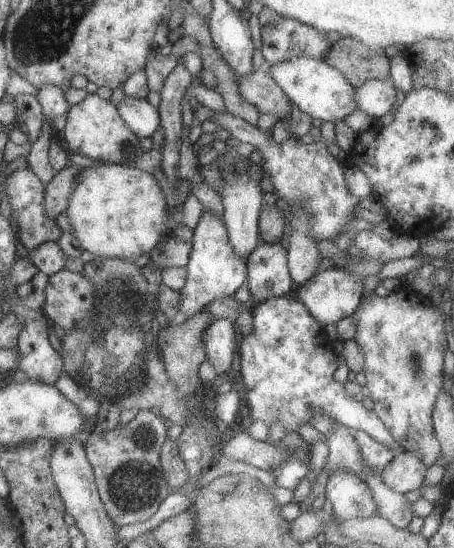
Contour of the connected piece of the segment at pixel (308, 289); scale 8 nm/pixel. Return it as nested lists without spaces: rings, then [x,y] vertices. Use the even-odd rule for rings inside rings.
[[[329,267],[319,270],[307,282],[294,287],[294,292],[295,296],[310,311],[311,316],[324,327],[356,311],[364,294],[361,282],[363,282],[363,277],[357,273],[352,273],[343,267]]]

